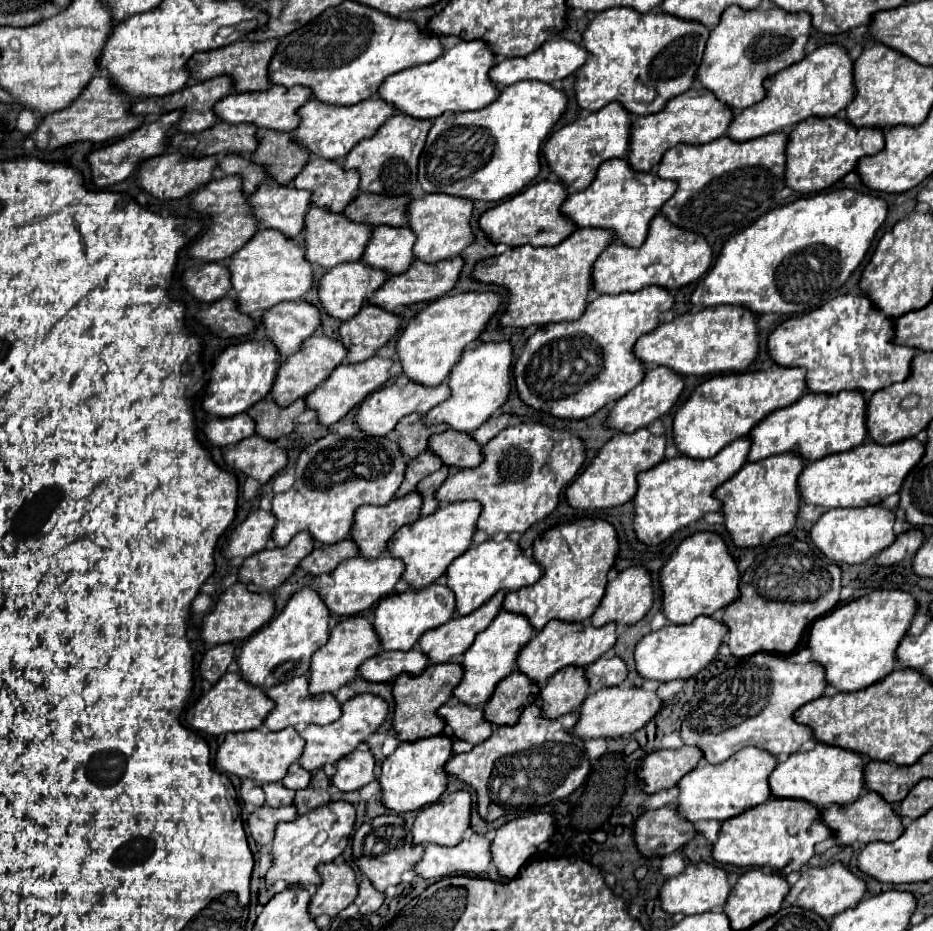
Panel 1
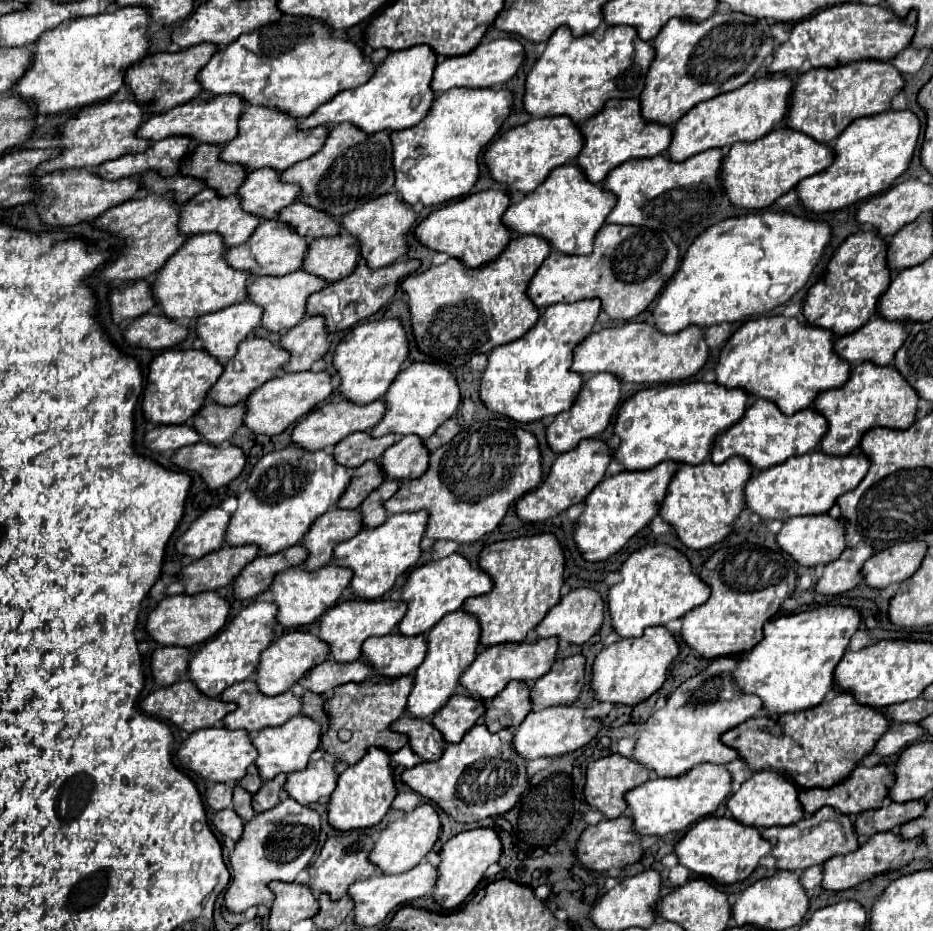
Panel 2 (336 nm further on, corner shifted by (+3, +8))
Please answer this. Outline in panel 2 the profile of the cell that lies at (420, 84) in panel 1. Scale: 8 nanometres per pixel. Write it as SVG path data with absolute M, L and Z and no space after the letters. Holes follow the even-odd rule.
M426 44L390 52L388 58L378 66L376 74L366 84L338 92L332 100L324 102L314 114L304 118L300 122L300 128L314 128L320 124L336 126L340 122L352 122L364 132L380 132L380 130L394 132L402 128L412 128L414 124L422 122L428 116L436 100L436 92L430 86L434 78L434 68L436 68L436 54Z

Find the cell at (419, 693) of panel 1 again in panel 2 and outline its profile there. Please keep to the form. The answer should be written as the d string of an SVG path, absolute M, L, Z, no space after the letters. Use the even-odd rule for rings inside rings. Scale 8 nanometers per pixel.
M406 674L398 678L378 678L376 682L372 680L348 682L336 688L336 694L324 706L332 718L328 732L322 736L322 746L326 748L326 752L336 754L340 760L348 764L356 764L370 746L382 746L388 752L396 752L404 744L408 744L408 736L394 732L390 726L406 712L406 702L412 686L414 686L414 676ZM342 730L350 732L348 740L338 738L338 732Z

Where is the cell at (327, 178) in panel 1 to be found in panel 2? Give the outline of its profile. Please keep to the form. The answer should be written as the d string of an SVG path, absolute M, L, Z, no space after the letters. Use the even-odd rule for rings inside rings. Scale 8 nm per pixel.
M272 168L250 172L242 190L238 190L242 196L242 208L262 218L276 218L280 210L298 200L300 192L302 188L298 188L298 184L280 180L280 172Z

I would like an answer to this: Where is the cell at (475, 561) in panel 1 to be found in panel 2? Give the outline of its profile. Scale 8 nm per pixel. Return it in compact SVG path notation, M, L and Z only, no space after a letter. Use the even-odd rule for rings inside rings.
M454 552L446 558L430 560L418 568L414 568L408 576L406 586L402 588L402 600L408 604L408 612L404 620L398 624L398 630L406 636L416 636L416 634L426 634L442 616L456 612L462 608L466 598L486 594L494 588L494 580L476 564L466 560L462 554Z

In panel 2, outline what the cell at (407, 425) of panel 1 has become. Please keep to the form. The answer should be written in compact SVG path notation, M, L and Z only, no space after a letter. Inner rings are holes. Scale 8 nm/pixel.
M354 432L336 444L334 456L342 466L358 468L366 460L378 460L378 456L382 456L384 450L390 448L398 438L400 436L396 434L372 438L370 432Z

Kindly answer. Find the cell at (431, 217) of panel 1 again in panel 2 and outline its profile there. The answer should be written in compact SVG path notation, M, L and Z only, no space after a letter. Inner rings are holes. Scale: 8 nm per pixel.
M386 194L376 200L370 200L358 206L354 212L342 216L342 228L360 240L362 258L370 268L384 268L394 264L408 252L408 234L416 224L416 210L410 204L404 204L396 194Z

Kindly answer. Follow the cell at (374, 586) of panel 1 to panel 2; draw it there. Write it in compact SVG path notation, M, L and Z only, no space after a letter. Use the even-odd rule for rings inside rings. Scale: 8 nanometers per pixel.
M328 564L328 566L318 568L318 570L306 570L302 566L294 566L294 568L288 568L286 572L280 572L274 578L274 584L270 586L270 590L274 594L272 600L280 608L278 610L278 622L284 628L298 628L298 626L312 624L328 608L332 608L338 602L338 598L350 586L350 582L352 582L352 570L340 568L336 564Z

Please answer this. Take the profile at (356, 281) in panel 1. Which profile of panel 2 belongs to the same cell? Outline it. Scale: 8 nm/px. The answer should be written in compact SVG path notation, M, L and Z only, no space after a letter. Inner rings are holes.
M298 270L298 272L286 274L286 276L256 276L248 286L248 294L250 294L252 302L256 302L258 306L264 308L262 326L272 332L284 332L284 330L294 328L300 320L306 318L308 296L318 292L324 286L328 286L328 280L322 280L310 272Z

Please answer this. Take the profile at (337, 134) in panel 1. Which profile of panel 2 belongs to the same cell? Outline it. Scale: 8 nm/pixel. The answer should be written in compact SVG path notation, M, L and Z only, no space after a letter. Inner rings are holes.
M248 104L242 112L240 132L232 142L228 142L224 146L222 160L244 164L248 170L274 168L274 170L282 172L282 170L294 166L298 160L306 160L306 156L314 156L326 142L330 128L318 126L318 128L302 130L300 120L302 118L292 118L290 114L286 114L278 108L262 108L262 106Z

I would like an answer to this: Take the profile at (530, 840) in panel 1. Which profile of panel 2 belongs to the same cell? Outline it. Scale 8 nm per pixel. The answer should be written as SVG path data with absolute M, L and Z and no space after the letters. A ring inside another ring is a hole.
M494 826L474 828L474 830L466 830L466 832L456 834L442 848L442 862L438 866L440 878L436 882L434 898L448 910L460 906L474 892L474 888L480 884L488 866L498 862L500 856L502 856L502 840L500 840L500 834Z

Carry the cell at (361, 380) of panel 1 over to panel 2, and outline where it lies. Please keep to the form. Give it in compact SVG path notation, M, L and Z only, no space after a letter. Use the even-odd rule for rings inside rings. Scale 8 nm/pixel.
M306 370L306 372L296 372L296 374L286 372L282 376L272 378L266 386L260 386L258 390L252 392L252 396L248 396L246 400L248 414L244 418L244 426L248 426L256 434L280 434L288 426L308 416L314 410L314 406L330 398L332 392L334 392L332 374L324 370L322 372Z

